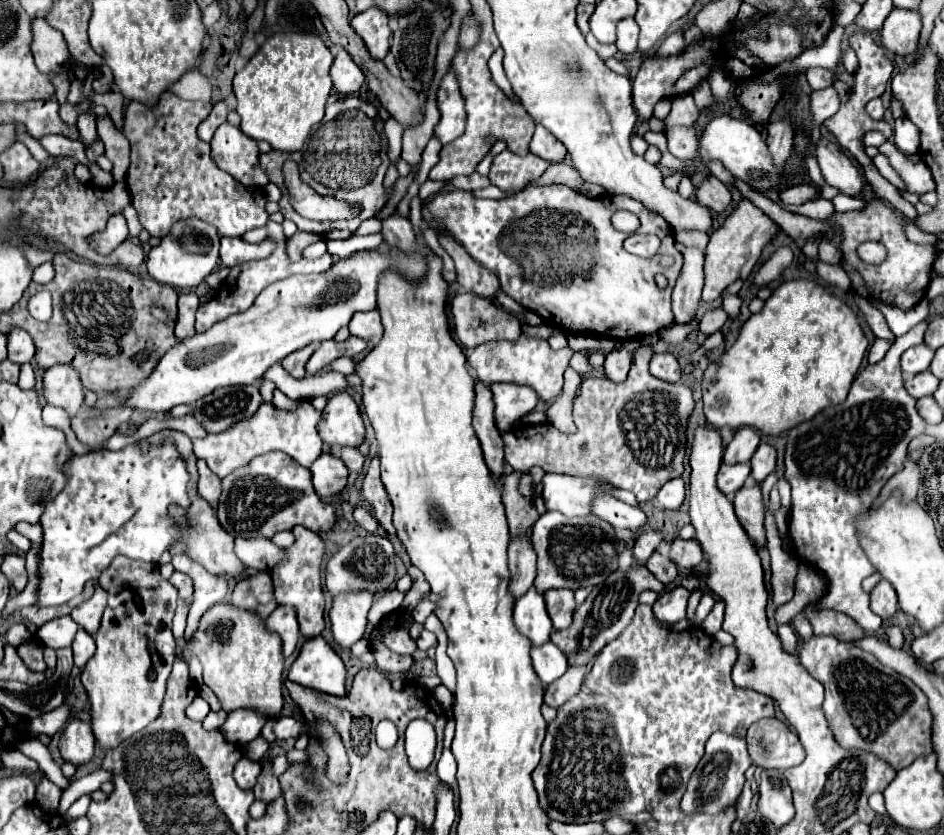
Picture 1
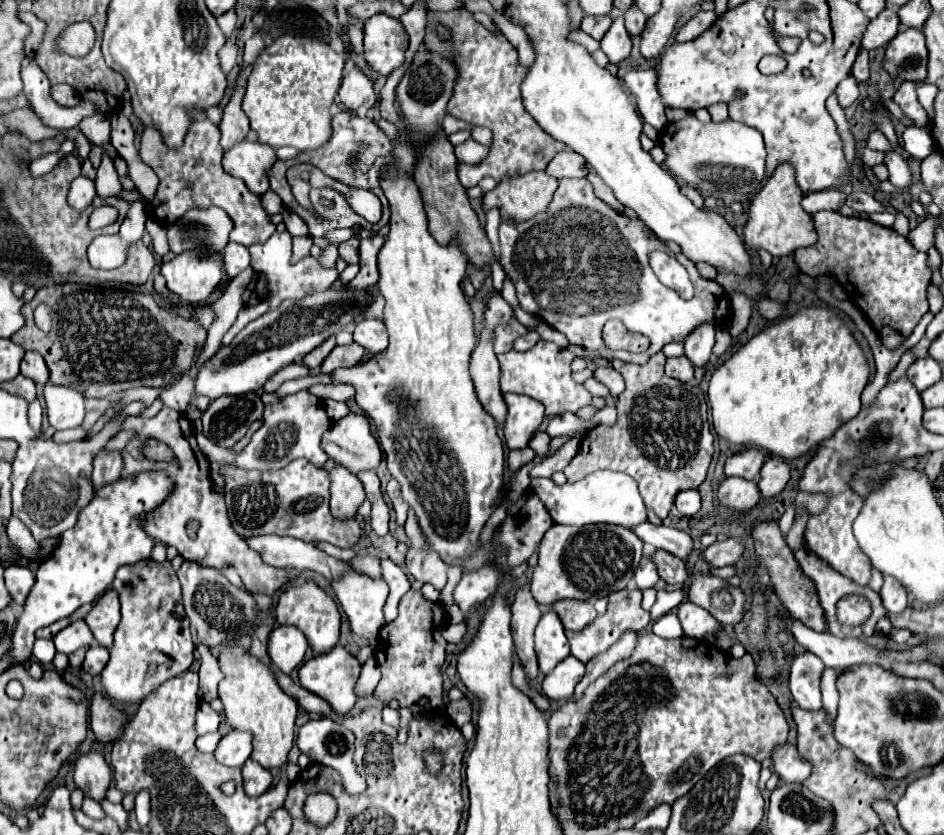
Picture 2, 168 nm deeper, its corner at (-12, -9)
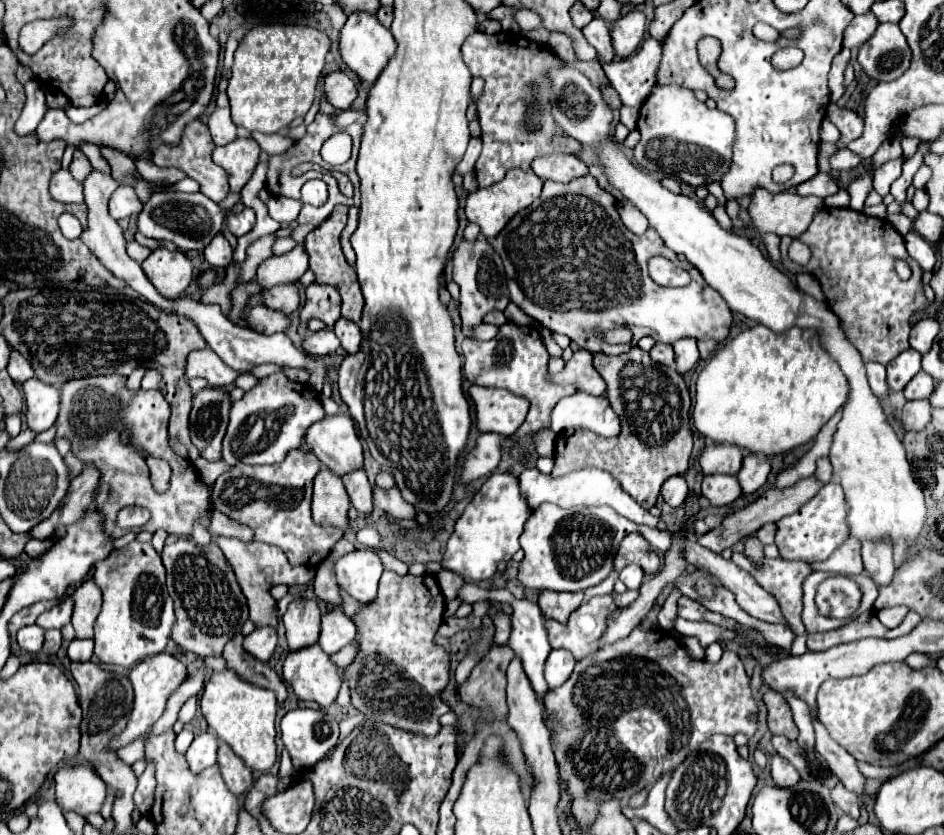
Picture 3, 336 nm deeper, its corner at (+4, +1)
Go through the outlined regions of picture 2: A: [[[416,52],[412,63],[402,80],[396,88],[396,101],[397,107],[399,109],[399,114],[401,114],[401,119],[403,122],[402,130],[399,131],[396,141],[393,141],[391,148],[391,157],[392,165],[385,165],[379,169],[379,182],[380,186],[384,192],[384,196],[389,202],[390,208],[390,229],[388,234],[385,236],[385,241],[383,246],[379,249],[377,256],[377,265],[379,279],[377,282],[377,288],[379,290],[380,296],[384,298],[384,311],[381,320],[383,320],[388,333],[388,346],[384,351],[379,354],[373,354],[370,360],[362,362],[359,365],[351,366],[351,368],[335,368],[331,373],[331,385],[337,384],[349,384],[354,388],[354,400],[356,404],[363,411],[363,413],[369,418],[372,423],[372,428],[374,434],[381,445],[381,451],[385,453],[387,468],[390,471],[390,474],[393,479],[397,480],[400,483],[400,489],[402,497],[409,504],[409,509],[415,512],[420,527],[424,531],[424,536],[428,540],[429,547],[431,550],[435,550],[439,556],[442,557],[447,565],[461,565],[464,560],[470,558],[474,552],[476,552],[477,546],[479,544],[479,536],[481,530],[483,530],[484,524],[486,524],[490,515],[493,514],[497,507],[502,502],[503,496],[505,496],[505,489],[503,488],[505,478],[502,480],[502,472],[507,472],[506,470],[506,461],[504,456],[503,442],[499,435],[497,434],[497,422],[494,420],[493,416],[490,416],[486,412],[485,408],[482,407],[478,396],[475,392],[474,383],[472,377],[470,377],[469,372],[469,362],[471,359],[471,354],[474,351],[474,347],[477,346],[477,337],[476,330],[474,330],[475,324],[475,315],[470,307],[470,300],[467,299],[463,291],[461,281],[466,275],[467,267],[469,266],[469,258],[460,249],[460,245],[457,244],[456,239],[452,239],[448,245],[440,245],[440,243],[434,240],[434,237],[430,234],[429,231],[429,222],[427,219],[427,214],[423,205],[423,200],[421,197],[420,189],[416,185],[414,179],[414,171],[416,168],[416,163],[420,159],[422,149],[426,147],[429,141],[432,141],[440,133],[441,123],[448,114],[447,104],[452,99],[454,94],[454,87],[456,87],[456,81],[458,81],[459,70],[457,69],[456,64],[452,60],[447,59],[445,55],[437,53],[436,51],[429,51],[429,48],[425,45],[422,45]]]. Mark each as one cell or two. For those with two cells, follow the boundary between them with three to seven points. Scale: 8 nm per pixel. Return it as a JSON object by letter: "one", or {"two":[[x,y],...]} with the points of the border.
{"A":"one"}

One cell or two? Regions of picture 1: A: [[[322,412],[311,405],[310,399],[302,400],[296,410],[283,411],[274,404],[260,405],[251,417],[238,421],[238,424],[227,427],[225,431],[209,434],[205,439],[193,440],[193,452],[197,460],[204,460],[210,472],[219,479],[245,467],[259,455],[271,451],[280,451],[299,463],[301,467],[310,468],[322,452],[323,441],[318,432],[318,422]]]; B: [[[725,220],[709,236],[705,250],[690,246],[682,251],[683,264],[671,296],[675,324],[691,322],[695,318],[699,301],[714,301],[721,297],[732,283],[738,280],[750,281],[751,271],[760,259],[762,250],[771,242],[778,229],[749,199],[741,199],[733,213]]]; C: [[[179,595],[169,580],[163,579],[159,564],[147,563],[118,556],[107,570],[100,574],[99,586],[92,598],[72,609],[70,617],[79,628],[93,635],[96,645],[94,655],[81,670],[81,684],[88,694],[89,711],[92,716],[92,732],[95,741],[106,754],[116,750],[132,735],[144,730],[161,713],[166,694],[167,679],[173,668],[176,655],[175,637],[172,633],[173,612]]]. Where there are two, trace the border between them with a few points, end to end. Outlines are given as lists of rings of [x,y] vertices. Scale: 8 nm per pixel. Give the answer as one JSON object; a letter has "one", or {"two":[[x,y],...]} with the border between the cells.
{"A":"one","B":{"two":[[705,250],[704,275],[701,300]]},"C":{"two":[[98,586],[106,592],[107,597],[99,627],[93,636]]}}

